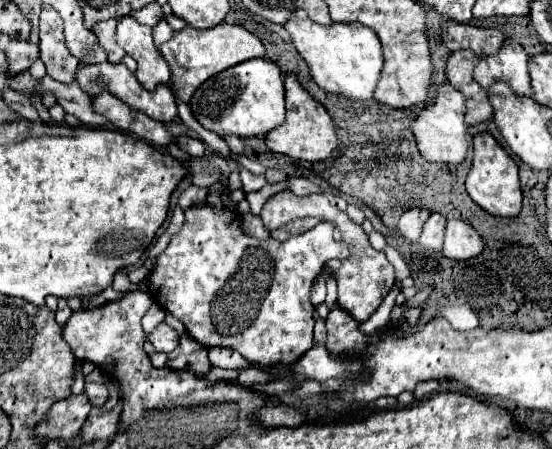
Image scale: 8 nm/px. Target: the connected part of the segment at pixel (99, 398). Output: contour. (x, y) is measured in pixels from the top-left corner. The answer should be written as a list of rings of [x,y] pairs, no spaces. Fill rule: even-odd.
[[[95,382],[93,384],[85,384],[85,392],[87,392],[89,402],[93,406],[103,406],[107,402],[107,398],[109,398],[109,390],[107,390],[105,384],[95,384]]]

